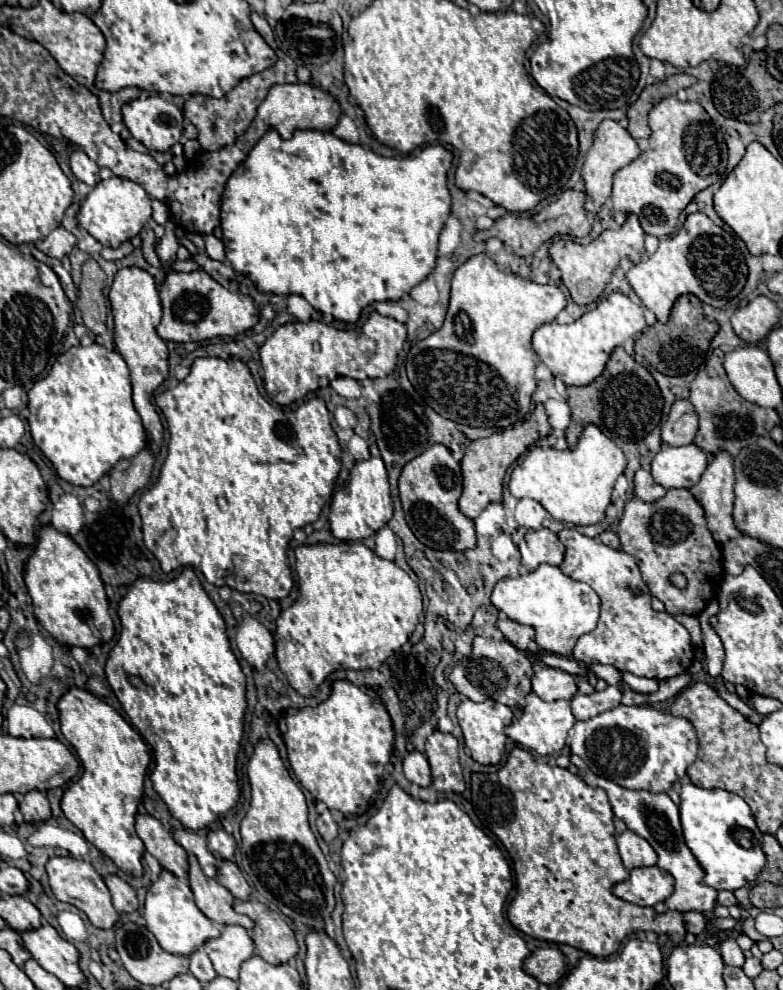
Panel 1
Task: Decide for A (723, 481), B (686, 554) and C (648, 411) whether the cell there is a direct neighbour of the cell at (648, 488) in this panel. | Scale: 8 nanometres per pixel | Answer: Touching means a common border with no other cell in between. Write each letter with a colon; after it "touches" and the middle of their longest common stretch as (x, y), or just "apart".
A: apart
B: touches (649, 501)
C: apart

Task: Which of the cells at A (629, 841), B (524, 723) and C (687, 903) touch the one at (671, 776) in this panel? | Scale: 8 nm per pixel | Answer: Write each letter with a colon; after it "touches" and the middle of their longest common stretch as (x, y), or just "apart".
A: apart
B: touches (568, 731)
C: touches (621, 785)

